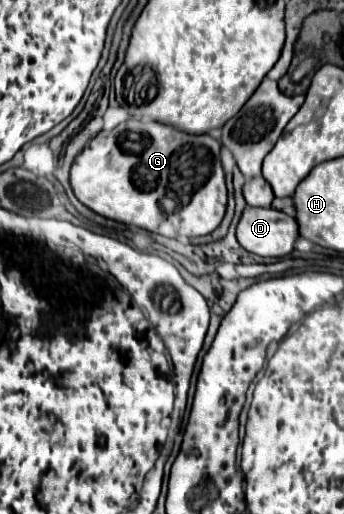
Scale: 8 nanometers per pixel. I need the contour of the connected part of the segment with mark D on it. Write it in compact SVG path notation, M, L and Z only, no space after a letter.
M246 206L236 226L238 244L258 256L288 256L294 250L296 238L296 220L274 208Z

